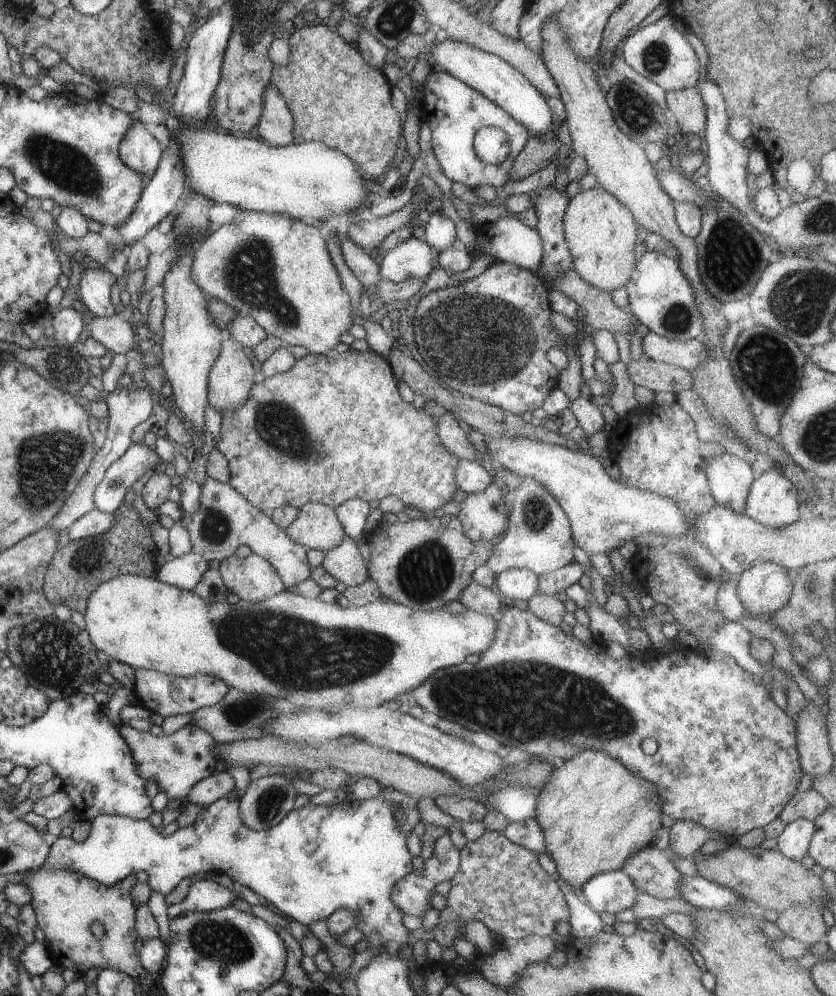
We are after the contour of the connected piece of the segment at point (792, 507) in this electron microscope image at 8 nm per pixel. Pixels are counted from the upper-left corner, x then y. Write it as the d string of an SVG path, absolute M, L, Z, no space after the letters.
M766 471L752 482L745 514L772 528L785 527L798 521L797 488L782 473Z

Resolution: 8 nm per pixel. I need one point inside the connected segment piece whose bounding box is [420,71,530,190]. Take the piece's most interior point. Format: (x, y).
(454, 111)

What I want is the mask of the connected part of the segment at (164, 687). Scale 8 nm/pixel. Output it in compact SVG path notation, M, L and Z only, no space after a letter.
M135 669L134 692L137 704L164 718L173 717L176 714L193 713L202 707L211 707L224 698L228 689L227 682L209 674L198 673L191 677L173 677L154 669Z

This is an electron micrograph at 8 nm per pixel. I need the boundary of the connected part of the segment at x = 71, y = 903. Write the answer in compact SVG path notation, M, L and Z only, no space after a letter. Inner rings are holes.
M40 868L28 875L22 881L31 890L31 902L37 916L37 926L45 932L45 944L49 948L56 969L69 968L83 977L90 968L101 971L102 969L114 969L129 974L135 979L144 970L139 954L134 950L134 942L138 937L135 930L135 914L137 907L132 902L132 886L136 884L136 874L128 875L115 886L104 886L101 882L93 881L80 873L73 873L66 869L47 871ZM93 922L101 922L105 934L98 939L90 930Z

